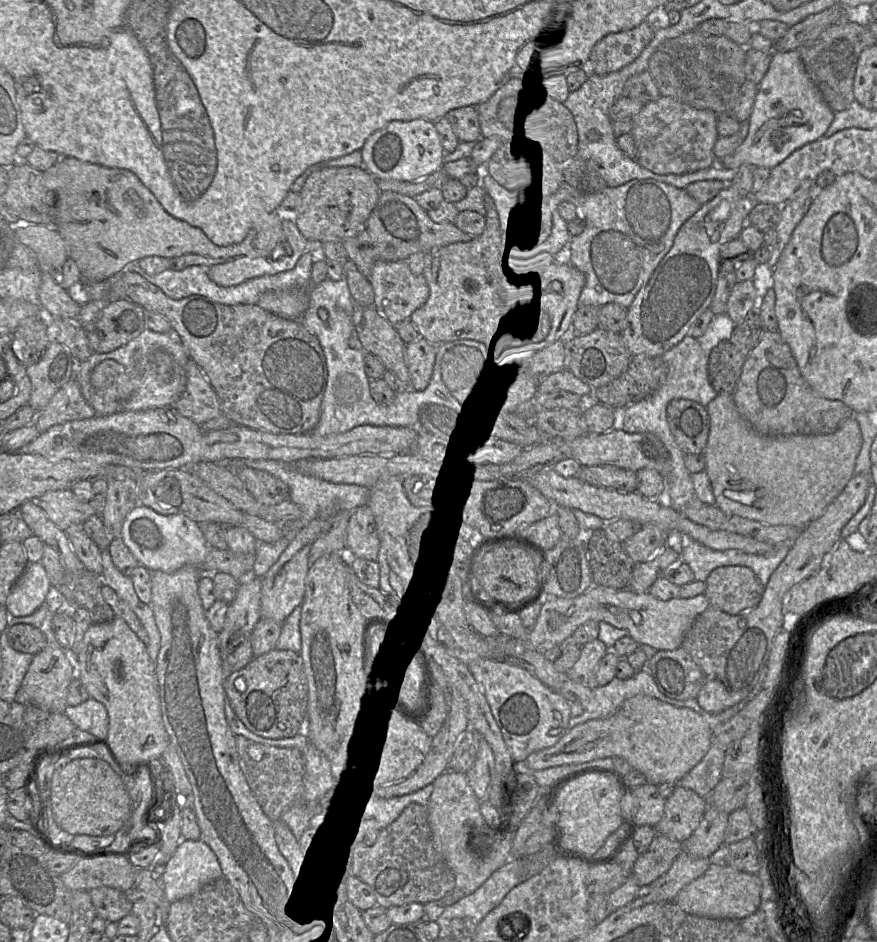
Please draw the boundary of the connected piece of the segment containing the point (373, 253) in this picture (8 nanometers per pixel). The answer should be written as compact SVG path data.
M381 191L378 202L367 219L364 230L357 236L342 240L343 246L358 270L368 278L376 261L398 261L407 259L418 252L433 250L456 242L468 242L474 237L460 230L454 223L436 223L416 201L414 197L394 191Z

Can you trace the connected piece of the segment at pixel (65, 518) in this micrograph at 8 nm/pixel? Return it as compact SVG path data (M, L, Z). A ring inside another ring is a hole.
M70 489L48 491L36 501L47 517L63 531L73 525L82 525L90 516L97 514L94 505L80 501Z

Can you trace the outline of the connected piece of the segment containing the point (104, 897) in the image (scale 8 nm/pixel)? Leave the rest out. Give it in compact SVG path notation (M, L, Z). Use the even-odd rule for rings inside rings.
M99 887L88 891L96 915L107 922L119 922L123 917L132 913L133 902L118 889Z

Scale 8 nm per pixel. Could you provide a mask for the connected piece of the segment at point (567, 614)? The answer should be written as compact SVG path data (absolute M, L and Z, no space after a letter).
M593 585L585 593L574 598L546 595L534 626L528 631L527 644L542 650L546 646L559 645L588 620L604 621L616 628L625 629L638 644L647 644L656 650L674 650L681 646L686 631L695 618L710 606L708 598L700 594L691 598L661 600L649 592L638 593L629 588L613 589Z

